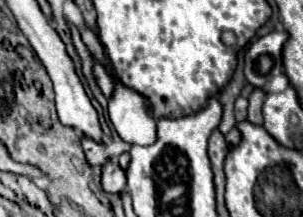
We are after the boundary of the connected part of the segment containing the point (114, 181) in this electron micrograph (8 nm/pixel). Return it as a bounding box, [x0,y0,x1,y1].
[101,161,127,193]

